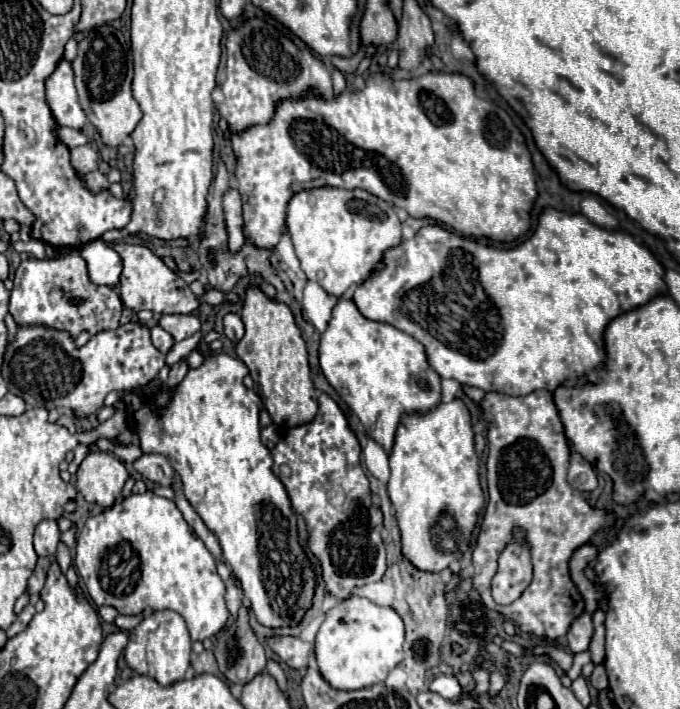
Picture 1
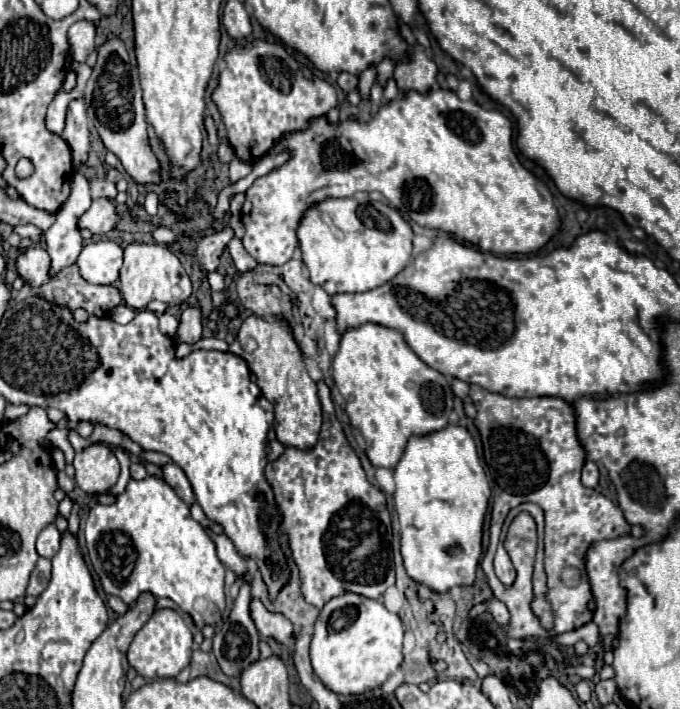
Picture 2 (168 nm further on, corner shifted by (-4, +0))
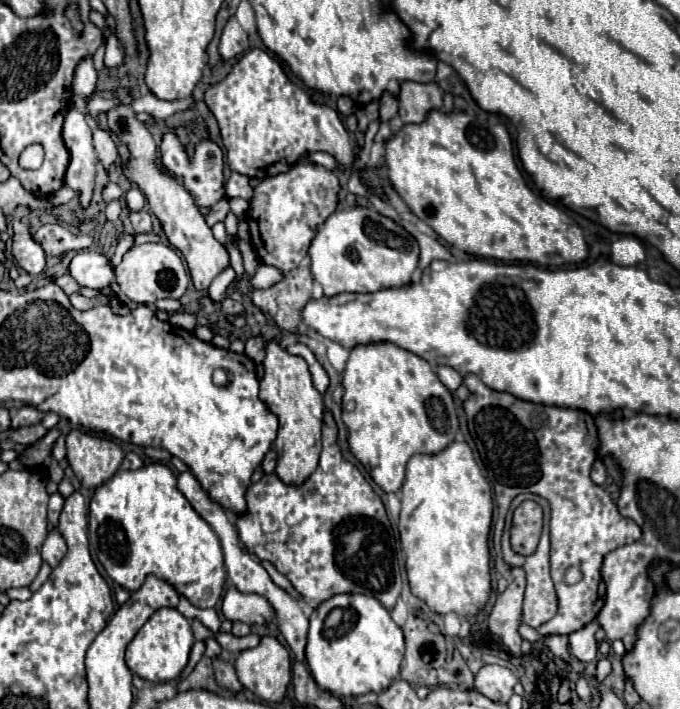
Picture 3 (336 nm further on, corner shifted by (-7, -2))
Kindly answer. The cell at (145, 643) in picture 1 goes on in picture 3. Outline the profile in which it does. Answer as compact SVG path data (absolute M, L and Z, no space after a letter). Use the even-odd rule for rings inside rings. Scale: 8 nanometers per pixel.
M159 608L129 642L125 652L125 662L133 674L141 676L147 682L153 684L169 682L177 678L185 668L191 646L193 646L193 632L189 620L175 608Z

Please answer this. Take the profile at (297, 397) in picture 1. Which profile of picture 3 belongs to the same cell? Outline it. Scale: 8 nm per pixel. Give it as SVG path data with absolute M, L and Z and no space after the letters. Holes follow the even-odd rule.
M277 342L267 344L267 356L263 360L263 368L265 376L261 380L259 398L279 420L279 432L275 440L275 452L277 452L275 474L287 486L301 486L315 472L321 454L323 396L313 386L307 362L299 356L291 356Z

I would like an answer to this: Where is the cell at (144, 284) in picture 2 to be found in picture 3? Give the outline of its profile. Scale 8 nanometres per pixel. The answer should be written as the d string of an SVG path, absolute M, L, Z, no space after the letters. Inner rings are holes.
M139 244L131 246L121 264L115 268L119 290L135 304L155 304L157 298L181 298L187 290L189 276L177 252L167 244Z

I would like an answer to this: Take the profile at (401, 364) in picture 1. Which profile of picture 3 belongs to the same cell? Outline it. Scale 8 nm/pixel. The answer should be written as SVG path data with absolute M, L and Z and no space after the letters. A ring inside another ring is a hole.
M395 344L355 346L343 372L343 422L349 430L351 454L365 466L375 484L383 492L399 492L405 480L405 464L413 454L439 454L445 450L459 430L459 420L451 392L441 384L435 370L423 358L397 348Z

